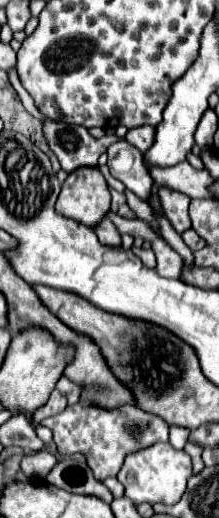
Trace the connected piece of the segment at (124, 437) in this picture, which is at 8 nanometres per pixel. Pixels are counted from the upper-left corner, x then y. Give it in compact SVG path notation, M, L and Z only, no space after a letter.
M80 404L68 406L64 412L44 420L42 426L48 426L54 432L54 442L60 454L76 454L76 452L84 454L96 480L106 480L110 476L116 476L126 454L140 448L148 448L156 442L168 442L168 428L170 428L164 420L160 420L160 416L144 412L136 406L102 410L102 408L82 408Z

